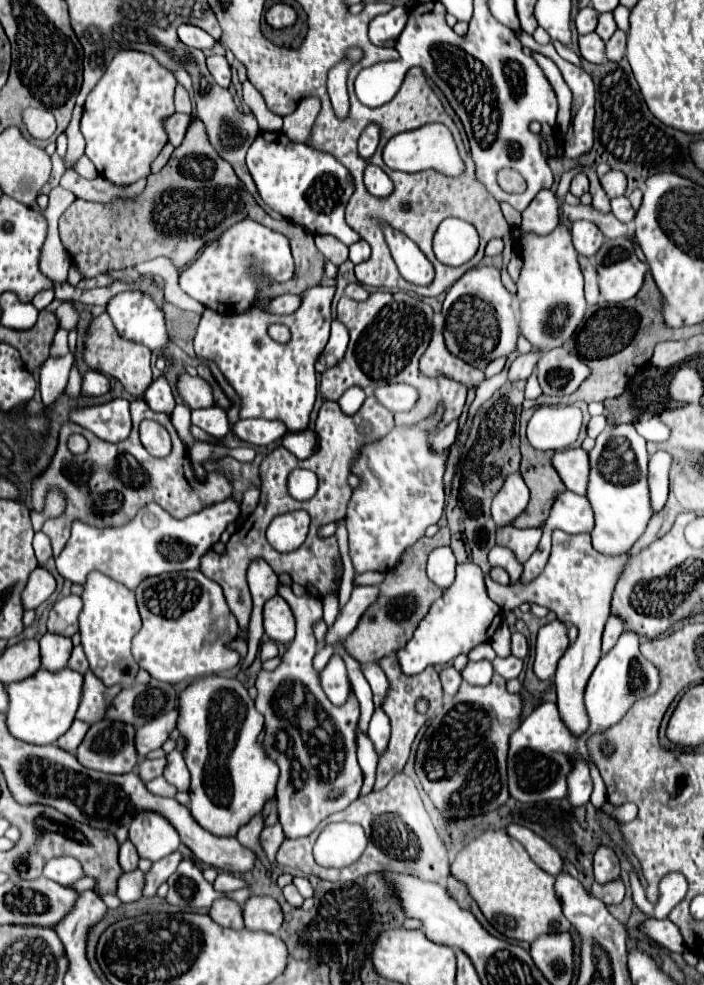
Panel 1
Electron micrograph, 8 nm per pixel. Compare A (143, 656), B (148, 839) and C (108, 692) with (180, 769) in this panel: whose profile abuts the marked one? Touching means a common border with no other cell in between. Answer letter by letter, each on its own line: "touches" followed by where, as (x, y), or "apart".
A: apart
B: apart
C: apart

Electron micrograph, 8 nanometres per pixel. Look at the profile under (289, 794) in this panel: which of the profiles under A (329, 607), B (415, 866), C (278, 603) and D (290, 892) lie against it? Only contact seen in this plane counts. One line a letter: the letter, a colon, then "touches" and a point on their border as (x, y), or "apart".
A: touches (322, 610)
B: touches (342, 810)
C: touches (292, 613)
D: apart

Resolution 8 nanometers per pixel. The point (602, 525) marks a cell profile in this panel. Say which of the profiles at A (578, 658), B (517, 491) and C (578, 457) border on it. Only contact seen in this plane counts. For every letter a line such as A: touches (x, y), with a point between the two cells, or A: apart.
A: touches (603, 553)
B: apart
C: touches (588, 473)

